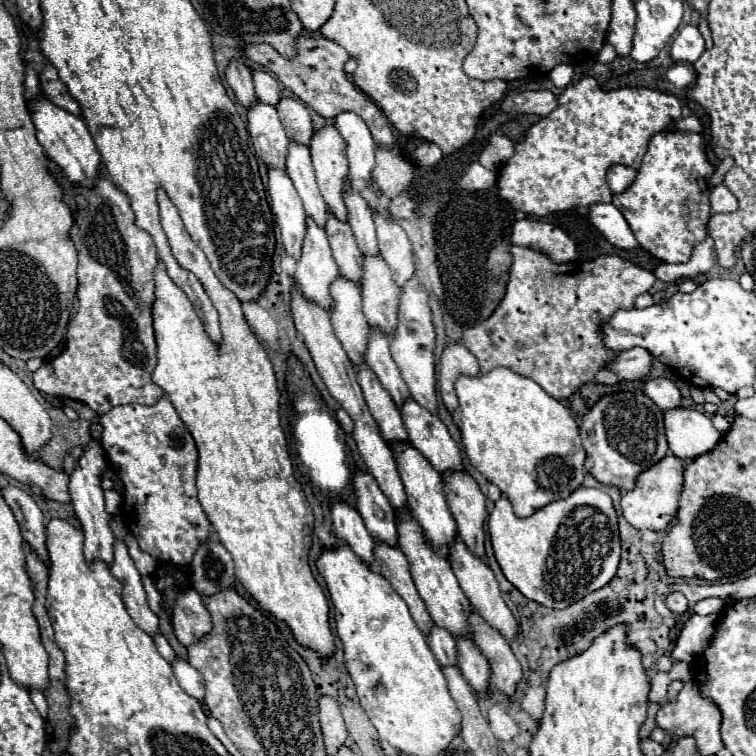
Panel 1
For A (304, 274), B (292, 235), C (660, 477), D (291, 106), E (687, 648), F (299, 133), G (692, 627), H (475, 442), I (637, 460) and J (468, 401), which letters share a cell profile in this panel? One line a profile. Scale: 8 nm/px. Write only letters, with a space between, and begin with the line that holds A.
A
B
C
D F
E G
H J
I

